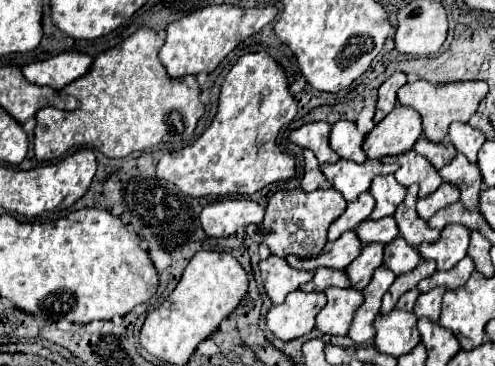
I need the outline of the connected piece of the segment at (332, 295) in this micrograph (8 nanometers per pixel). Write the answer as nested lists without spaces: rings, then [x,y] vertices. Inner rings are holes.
[[[330,287],[324,291],[328,297],[326,307],[316,315],[316,329],[330,335],[348,335],[348,325],[352,323],[352,313],[364,303],[362,291]]]

